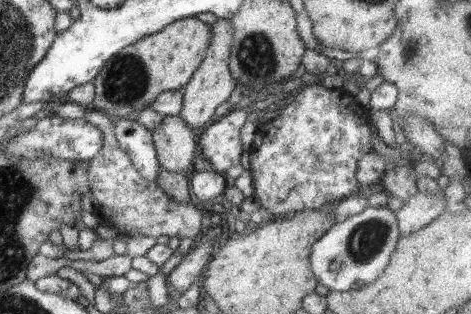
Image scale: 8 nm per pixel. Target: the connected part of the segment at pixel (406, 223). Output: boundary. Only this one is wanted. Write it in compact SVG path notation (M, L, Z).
M444 182L443 187L436 194L423 194L419 191L406 200L399 211L395 212L402 236L410 236L410 234L426 227L445 211L446 200L443 190Z

